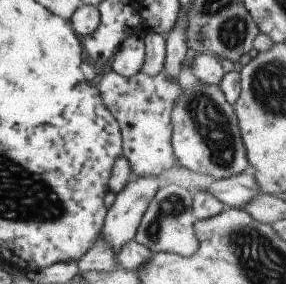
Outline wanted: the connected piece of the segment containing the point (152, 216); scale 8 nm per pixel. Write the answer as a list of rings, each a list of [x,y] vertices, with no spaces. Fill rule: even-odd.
[[[164,184],[149,204],[135,241],[152,252],[165,252],[190,258],[199,251],[199,239],[195,234],[197,221],[193,213],[193,194],[180,185]],[[158,233],[162,233],[162,235],[158,235]]]

